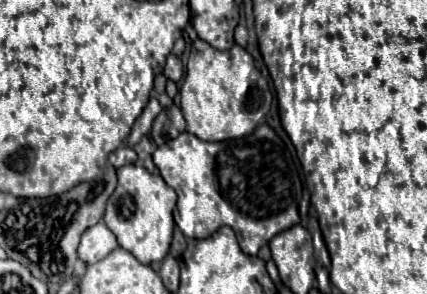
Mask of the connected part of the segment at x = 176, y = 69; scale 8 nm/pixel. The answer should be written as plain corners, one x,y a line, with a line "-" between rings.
168,55
168,61
166,61
166,67
164,67
164,75
168,79
172,79
174,83
178,83
184,75
184,67
182,67
182,61
176,57
176,55

